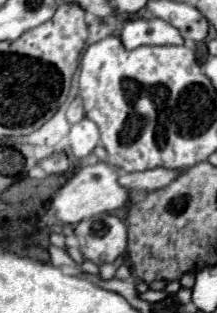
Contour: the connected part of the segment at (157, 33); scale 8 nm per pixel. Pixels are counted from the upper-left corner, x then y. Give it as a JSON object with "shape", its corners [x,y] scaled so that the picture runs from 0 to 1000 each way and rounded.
{"shape":[[[650,54],[594,67],[558,93],[558,125],[585,157],[622,157],[650,144],[843,144],[843,118],[825,112],[825,99],[733,54]]]}

